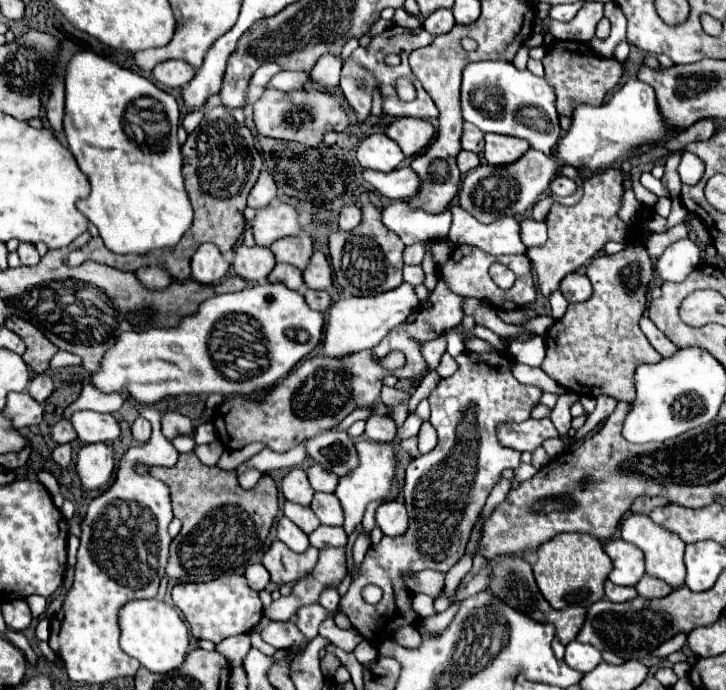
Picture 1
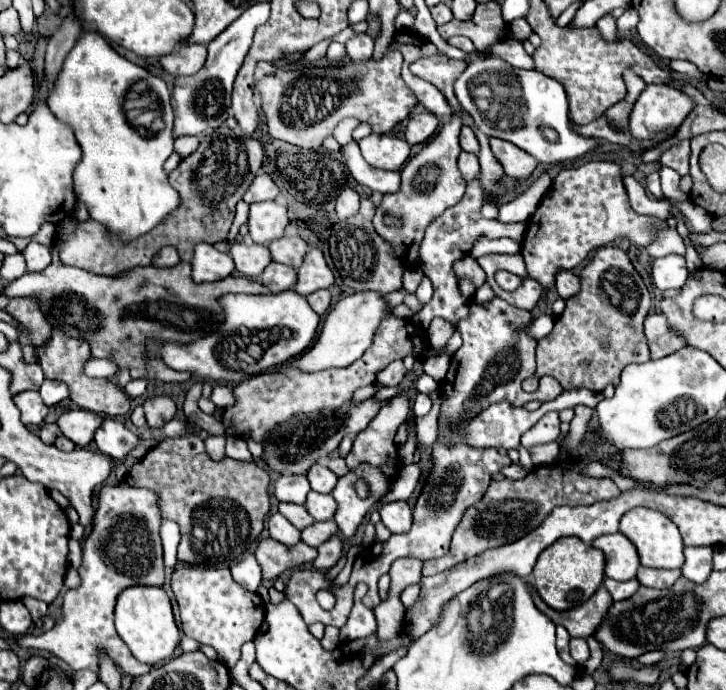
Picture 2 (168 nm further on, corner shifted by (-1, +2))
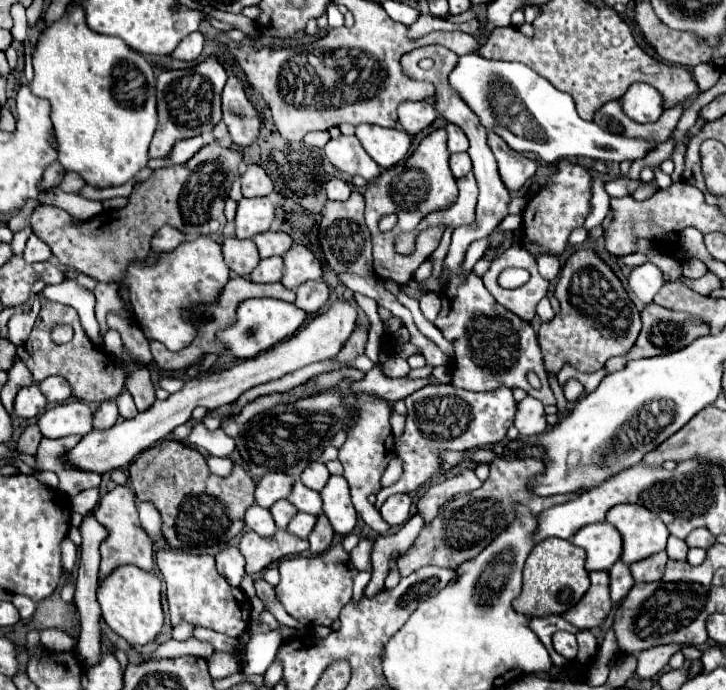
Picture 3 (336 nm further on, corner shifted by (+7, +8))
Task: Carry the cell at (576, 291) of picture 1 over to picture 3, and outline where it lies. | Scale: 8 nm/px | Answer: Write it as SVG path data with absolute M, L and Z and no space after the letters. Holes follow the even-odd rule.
M540 255L538 257L538 271L540 271L540 275L544 279L552 281L560 273L560 263L558 263L558 259L554 255Z

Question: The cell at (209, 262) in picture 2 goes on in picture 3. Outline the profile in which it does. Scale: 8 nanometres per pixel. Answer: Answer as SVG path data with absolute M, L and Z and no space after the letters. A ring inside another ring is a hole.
M198 237L178 245L170 253L162 253L154 267L144 265L144 261L134 261L128 267L124 283L130 289L132 309L144 335L164 343L170 351L178 351L196 335L194 325L182 323L182 309L188 309L196 303L214 301L220 289L226 285L228 275L230 269L222 259L220 245L210 237ZM154 291L158 297L154 297Z

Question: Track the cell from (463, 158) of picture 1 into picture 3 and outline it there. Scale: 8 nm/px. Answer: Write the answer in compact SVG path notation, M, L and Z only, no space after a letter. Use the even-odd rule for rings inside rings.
M452 153L450 155L450 169L452 169L452 175L456 179L464 177L466 173L470 173L470 169L472 169L470 155L468 153Z

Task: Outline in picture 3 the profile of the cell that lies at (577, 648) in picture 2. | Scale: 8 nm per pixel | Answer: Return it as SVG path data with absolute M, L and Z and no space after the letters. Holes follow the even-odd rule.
M558 631L558 633L554 633L552 643L554 643L554 649L556 649L562 657L566 657L568 661L572 661L572 659L576 657L576 653L578 653L576 637L574 637L572 633L568 633L568 631Z

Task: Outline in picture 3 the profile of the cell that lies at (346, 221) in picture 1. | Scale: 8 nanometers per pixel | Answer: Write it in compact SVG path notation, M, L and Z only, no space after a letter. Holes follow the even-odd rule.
M330 179L326 185L326 193L328 193L328 199L332 199L332 201L346 201L350 197L352 189L342 179Z

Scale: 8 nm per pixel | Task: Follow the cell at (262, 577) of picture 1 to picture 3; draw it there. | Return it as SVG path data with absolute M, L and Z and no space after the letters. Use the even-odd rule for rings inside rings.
M228 547L228 549L220 551L216 569L220 571L220 575L226 577L226 581L232 587L240 587L240 581L246 575L246 571L244 571L244 557L242 557L240 549L238 547Z

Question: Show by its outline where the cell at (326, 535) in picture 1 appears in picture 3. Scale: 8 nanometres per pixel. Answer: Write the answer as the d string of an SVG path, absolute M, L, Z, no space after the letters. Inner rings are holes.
M298 513L290 523L288 523L288 531L294 533L296 537L302 537L302 539L308 539L308 535L312 533L316 525L316 515L308 515L308 513Z

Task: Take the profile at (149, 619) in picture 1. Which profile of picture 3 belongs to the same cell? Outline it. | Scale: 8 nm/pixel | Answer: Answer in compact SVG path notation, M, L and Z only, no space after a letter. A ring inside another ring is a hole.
M122 565L110 573L98 587L98 603L102 607L102 617L132 645L146 645L154 641L164 625L164 613L160 605L160 579L154 573L146 573L134 565Z

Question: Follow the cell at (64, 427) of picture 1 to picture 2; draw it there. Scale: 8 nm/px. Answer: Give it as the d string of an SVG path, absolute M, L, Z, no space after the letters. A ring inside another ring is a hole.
M54 423L52 425L42 425L42 429L40 429L40 439L48 445L52 445L58 435L60 435L60 429Z

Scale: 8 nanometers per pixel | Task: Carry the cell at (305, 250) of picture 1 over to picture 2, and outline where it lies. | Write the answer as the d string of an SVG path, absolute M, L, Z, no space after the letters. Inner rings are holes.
M282 237L282 239L276 239L268 245L270 249L270 255L272 255L272 261L276 263L282 263L282 265L288 265L288 267L294 267L298 269L304 255L308 253L308 245L302 237Z

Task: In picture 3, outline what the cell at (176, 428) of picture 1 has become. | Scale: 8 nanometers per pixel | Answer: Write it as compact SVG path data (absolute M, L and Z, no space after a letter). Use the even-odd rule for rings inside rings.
M138 367L128 375L126 389L134 397L138 411L150 409L152 403L156 401L156 391L154 391L154 385L150 379L150 371L146 367Z

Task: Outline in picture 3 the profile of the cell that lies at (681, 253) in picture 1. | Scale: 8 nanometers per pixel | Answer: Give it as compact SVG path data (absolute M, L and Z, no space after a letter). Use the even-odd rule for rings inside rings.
M644 263L640 267L634 267L630 277L628 277L628 283L632 287L632 291L636 293L636 297L642 301L642 303L652 303L654 295L660 291L660 287L664 285L664 273L660 267L656 267L654 263Z

